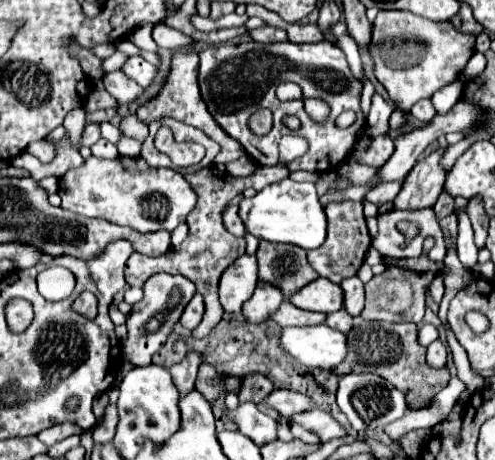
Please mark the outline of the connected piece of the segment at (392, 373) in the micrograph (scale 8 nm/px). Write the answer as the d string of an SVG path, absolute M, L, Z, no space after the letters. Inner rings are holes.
M357 319L355 327L349 331L347 337L349 337L349 357L345 357L345 361L337 369L333 369L339 375L351 373L351 371L367 373L371 367L371 369L375 369L377 375L391 381L399 391L407 393L409 389L413 389L413 393L417 393L417 397L433 397L449 383L451 375L449 375L447 367L433 369L427 365L427 361L425 361L427 349L421 347L417 341L415 323L391 323L391 325L387 325L387 329L383 333L383 323Z

